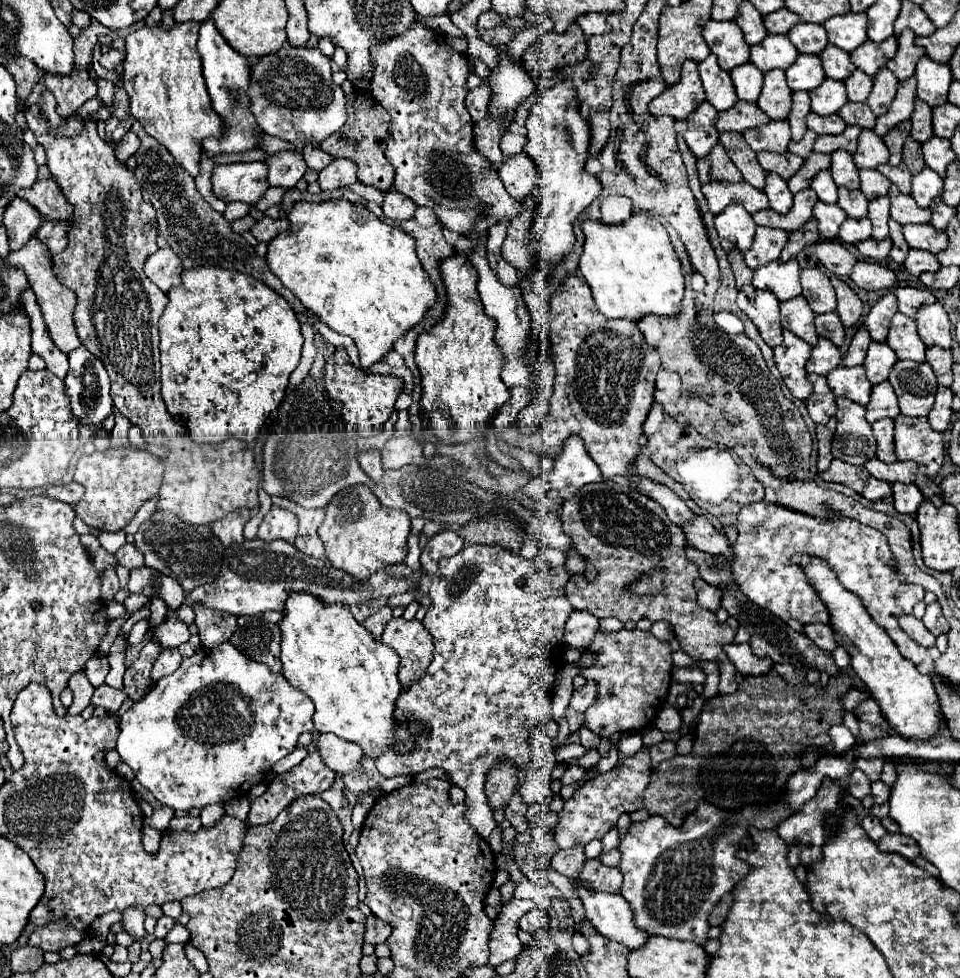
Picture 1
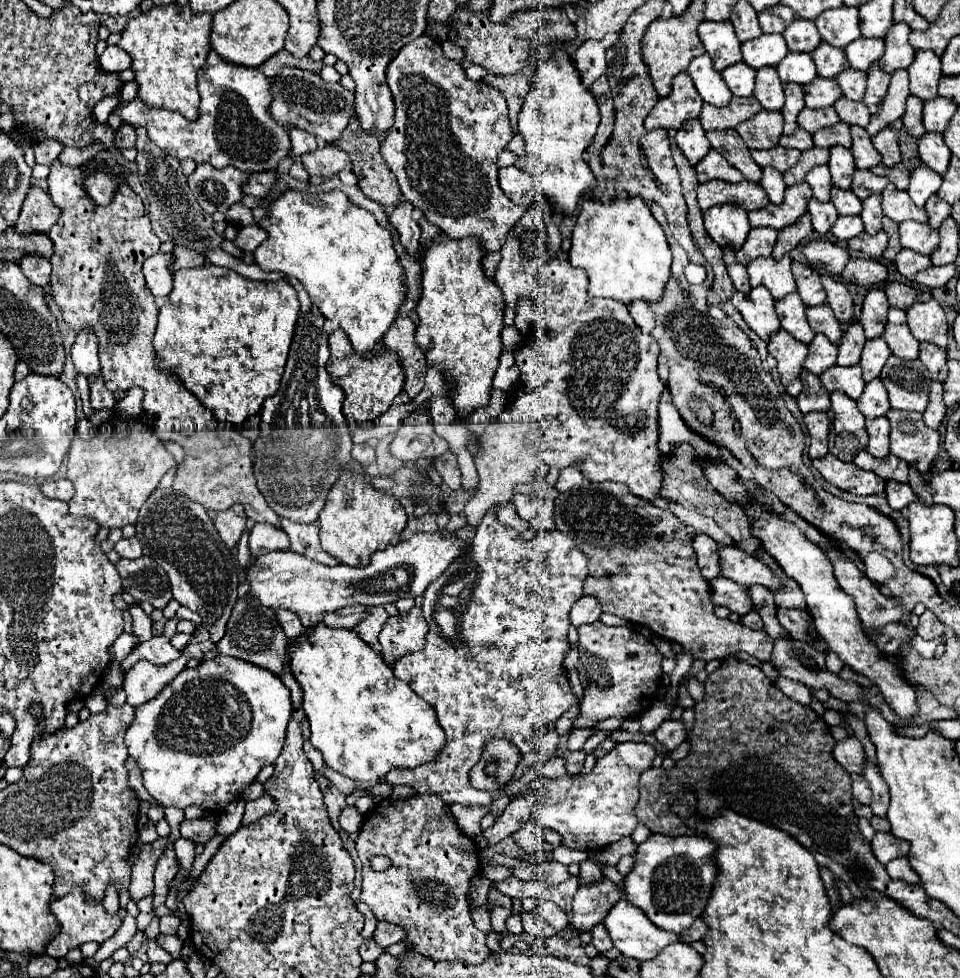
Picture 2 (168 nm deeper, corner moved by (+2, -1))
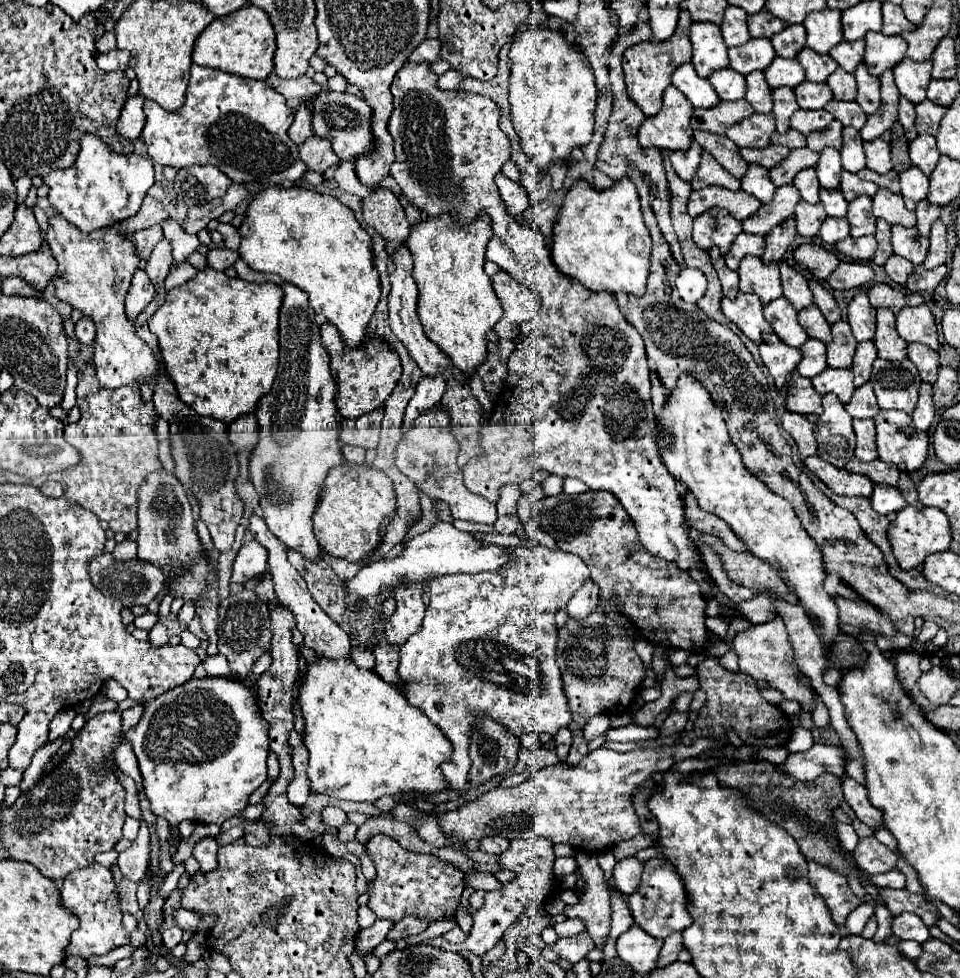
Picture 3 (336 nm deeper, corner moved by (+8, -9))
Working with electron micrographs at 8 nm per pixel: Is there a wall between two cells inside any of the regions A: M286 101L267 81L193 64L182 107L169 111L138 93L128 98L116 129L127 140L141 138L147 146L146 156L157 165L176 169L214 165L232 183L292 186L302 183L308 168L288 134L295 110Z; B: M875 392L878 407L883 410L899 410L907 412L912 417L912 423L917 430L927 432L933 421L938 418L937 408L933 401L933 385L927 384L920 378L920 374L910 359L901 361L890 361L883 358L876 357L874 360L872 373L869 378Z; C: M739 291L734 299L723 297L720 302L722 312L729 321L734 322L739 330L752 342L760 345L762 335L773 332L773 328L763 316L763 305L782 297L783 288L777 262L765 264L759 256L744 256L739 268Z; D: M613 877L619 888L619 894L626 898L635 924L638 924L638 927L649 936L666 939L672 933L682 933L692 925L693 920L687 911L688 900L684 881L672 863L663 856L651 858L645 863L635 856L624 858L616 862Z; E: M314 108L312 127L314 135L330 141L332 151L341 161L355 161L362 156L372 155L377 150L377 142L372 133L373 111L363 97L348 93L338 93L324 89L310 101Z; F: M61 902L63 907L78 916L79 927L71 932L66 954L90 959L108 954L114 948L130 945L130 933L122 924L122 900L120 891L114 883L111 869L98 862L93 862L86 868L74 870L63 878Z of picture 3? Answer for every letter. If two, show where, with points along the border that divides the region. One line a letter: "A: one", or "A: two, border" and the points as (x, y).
A: two, border (147, 99), (142, 104), (145, 122), (141, 137)
B: two, border (923, 381), (919, 385), (917, 401), (911, 415)
C: two, border (739, 291), (753, 292), (759, 298), (762, 305)
D: two, border (644, 863), (639, 885), (631, 894), (625, 897)
E: one
F: one

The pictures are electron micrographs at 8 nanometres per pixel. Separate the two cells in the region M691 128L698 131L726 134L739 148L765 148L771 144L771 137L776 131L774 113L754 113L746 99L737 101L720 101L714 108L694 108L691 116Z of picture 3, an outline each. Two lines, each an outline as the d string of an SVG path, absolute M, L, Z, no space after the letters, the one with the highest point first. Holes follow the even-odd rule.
M746 99L720 101L714 108L694 108L691 116L691 128L698 131L724 134L730 126L755 114Z
M755 113L745 120L730 126L726 136L739 148L765 148L771 144L771 137L776 131L774 113Z

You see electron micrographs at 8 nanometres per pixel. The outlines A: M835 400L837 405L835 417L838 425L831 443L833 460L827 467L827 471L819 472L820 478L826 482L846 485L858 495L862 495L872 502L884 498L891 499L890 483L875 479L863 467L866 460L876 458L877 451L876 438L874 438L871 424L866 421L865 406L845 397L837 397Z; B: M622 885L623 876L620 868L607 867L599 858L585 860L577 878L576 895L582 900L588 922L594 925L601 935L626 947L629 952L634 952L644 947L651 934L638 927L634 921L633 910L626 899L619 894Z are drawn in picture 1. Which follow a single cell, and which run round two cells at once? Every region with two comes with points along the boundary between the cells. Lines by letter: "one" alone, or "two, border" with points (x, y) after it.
A: two, border (833, 458), (839, 458), (850, 464), (862, 466)
B: two, border (577, 881), (593, 891), (600, 890), (618, 894)

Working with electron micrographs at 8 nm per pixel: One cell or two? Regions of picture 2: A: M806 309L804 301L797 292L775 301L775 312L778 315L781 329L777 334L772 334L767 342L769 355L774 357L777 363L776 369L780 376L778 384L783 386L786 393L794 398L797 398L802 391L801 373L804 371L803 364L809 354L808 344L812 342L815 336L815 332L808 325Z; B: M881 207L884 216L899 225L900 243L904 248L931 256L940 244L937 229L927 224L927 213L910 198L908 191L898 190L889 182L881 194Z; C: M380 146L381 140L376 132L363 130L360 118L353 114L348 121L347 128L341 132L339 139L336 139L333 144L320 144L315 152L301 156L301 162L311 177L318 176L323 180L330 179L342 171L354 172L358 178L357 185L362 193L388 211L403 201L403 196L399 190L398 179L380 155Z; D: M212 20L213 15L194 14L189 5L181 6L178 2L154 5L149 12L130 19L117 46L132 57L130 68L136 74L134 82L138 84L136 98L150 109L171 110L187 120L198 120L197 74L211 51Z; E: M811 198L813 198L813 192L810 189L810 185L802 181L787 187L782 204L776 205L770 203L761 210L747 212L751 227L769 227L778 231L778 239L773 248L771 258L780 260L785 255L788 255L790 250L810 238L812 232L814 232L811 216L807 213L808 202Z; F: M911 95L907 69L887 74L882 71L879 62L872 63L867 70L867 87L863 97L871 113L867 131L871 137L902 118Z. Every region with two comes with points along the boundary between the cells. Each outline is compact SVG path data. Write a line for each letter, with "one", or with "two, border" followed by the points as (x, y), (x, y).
A: two, border (781, 329), (794, 337), (807, 345)
B: two, border (926, 223), (906, 220), (899, 225)
C: two, border (333, 143), (347, 153), (351, 161), (351, 170)
D: one
E: two, border (806, 213), (795, 222), (786, 225), (778, 231)
F: two, border (891, 75), (885, 96), (879, 108), (871, 114)

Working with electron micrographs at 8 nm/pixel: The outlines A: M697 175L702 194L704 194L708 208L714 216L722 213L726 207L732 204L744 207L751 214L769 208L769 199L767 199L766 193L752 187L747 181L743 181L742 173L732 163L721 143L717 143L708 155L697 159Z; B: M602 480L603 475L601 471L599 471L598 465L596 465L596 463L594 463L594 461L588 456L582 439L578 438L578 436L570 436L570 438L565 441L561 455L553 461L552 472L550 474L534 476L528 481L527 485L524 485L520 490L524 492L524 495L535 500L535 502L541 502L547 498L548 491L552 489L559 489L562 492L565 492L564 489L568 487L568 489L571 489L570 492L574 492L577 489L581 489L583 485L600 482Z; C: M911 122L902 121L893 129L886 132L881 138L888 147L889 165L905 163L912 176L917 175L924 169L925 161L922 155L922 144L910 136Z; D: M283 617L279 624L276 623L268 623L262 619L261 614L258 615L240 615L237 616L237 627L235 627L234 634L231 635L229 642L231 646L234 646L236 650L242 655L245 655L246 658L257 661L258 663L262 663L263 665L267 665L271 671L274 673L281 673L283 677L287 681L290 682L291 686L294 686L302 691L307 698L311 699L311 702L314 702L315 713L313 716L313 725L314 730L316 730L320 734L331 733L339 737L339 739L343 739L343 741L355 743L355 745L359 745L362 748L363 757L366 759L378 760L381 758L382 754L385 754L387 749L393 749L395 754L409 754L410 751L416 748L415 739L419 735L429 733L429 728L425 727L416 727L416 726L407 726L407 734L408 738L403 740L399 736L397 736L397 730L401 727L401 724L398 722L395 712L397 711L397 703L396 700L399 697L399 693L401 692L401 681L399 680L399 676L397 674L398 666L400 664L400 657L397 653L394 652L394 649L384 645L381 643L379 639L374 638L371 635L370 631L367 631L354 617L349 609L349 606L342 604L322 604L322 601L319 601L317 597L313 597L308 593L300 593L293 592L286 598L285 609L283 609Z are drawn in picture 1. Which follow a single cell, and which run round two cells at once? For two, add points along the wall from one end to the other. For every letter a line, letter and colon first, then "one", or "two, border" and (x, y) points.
A: two, border (742, 181), (709, 180), (701, 184)
B: one
C: two, border (909, 136), (902, 145), (903, 162)
D: two, border (279, 624), (279, 648), (281, 672)

